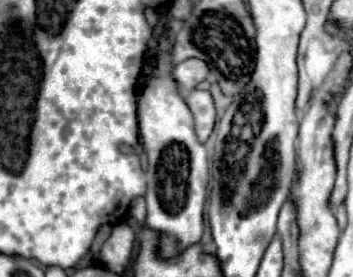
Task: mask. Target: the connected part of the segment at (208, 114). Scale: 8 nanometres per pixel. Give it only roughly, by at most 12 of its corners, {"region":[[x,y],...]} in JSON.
{"region":[[208,91],[186,95],[194,113],[198,141],[206,143],[214,129],[216,111]]}

